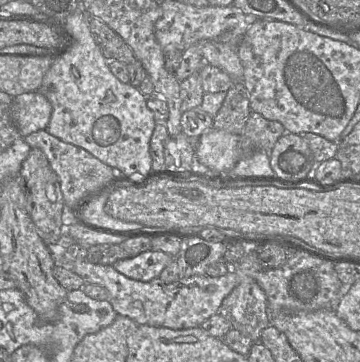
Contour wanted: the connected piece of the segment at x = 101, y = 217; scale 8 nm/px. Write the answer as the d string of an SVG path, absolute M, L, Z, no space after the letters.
M109 185L93 196L84 210L85 221L95 227L112 231L139 230L145 227L140 223L121 221L105 212L104 206L112 190L113 187Z

